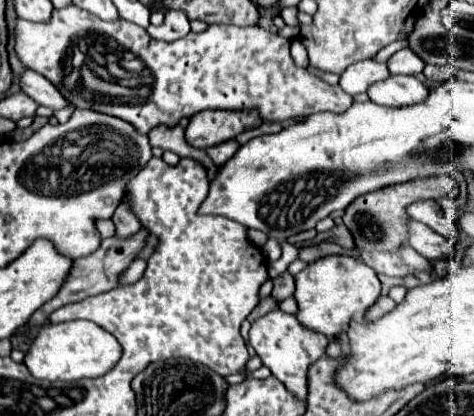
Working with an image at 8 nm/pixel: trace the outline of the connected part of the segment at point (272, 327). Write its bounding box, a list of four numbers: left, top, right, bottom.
[248,309,328,399]

